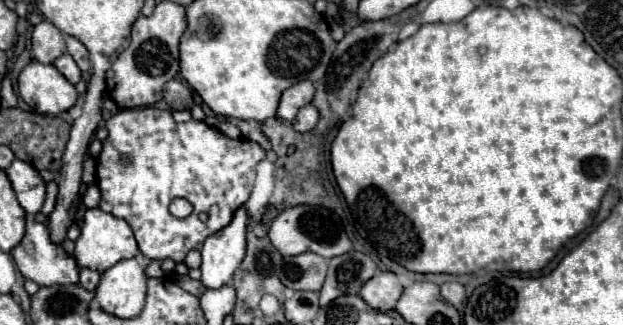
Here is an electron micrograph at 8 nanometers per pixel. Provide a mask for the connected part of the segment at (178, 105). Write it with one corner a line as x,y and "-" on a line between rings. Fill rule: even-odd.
170,80
164,86
164,100
172,110
190,110
194,106
190,88
180,80

